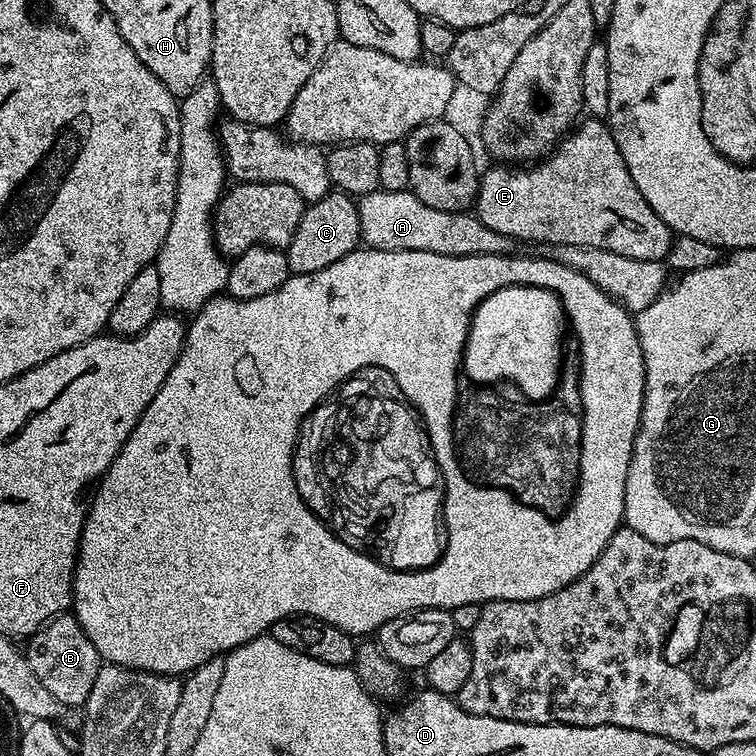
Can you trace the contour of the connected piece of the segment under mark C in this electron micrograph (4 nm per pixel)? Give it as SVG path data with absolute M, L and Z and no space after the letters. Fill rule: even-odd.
M333 190L305 207L298 230L294 230L294 238L290 238L286 249L289 273L301 276L314 274L314 270L326 270L326 266L334 266L338 258L346 258L346 254L361 247L356 205L357 201L347 192Z

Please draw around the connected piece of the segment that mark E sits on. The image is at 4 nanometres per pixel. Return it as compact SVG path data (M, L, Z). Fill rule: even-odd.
M600 118L585 121L584 125L581 123L573 127L539 162L531 166L492 166L496 168L483 173L480 188L476 191L474 214L482 226L490 226L490 230L509 236L513 242L525 240L528 244L545 246L590 246L622 254L622 258L664 260L672 249L672 229L658 218L658 214L654 214L654 210L650 210L650 202L646 202L646 198L642 198L642 190L634 186L630 170L626 170L626 162L622 162L622 150L618 150L618 142L614 142L607 123Z

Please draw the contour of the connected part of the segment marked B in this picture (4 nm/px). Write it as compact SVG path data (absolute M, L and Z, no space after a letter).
M61 614L49 620L33 636L27 637L26 644L30 670L38 674L38 682L42 682L42 686L46 686L46 690L50 690L58 702L84 705L90 698L90 690L94 690L94 678L98 678L102 661L94 642L86 638L86 630L82 630L75 615Z

